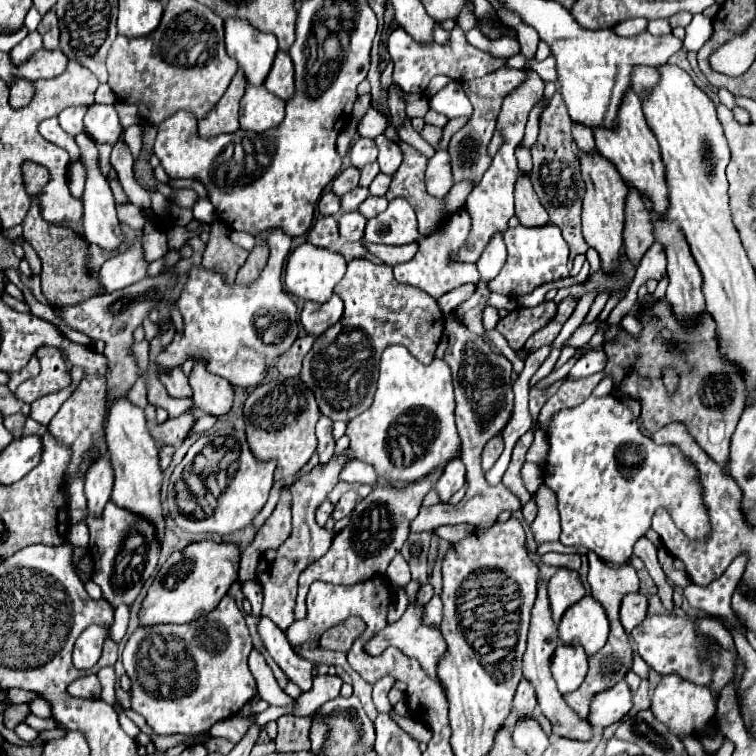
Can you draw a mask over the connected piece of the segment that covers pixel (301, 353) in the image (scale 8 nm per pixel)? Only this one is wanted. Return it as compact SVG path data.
M299 337L283 355L277 357L277 369L283 377L297 377L301 371L301 361L303 357L309 353L311 345L313 345L313 337Z

